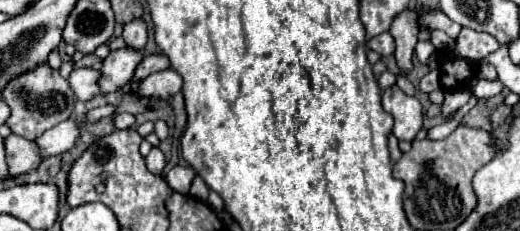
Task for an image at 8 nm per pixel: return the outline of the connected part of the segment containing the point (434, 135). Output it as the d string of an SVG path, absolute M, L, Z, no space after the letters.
M473 94L471 100L469 100L469 102L455 114L455 118L451 118L447 124L439 124L439 126L431 128L431 130L429 130L429 138L431 138L431 140L443 140L443 138L447 138L447 136L455 130L455 126L461 122L461 118L463 118L475 104L477 104L477 96Z

